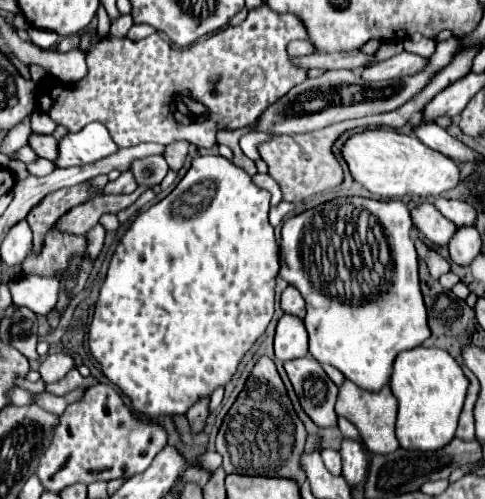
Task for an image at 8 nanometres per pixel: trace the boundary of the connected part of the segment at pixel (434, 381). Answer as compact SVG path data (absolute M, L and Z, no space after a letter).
M418 346L400 352L392 366L390 388L398 398L396 438L402 448L438 450L454 438L468 390L468 378L446 350Z

